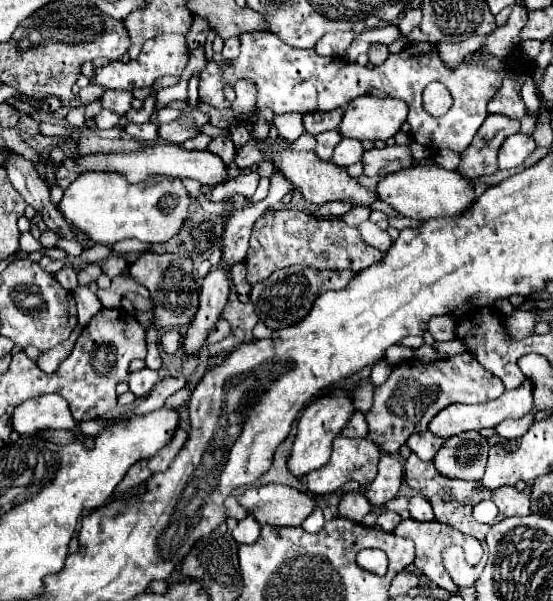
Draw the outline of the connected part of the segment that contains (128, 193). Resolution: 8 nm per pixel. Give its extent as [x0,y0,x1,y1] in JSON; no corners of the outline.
[57,174,189,244]

